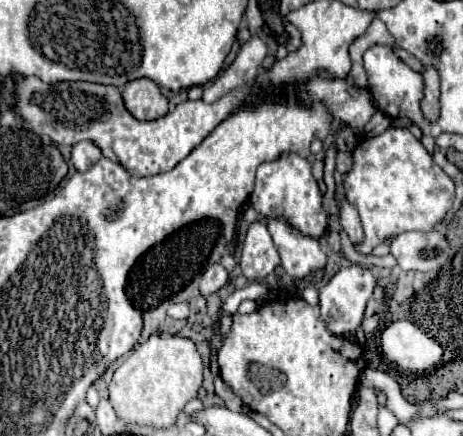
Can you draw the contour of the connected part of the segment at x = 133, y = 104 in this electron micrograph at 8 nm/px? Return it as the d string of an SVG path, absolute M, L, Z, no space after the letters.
M135 79L123 87L123 101L129 113L139 121L159 119L167 109L167 99L161 95L159 85L151 79Z

